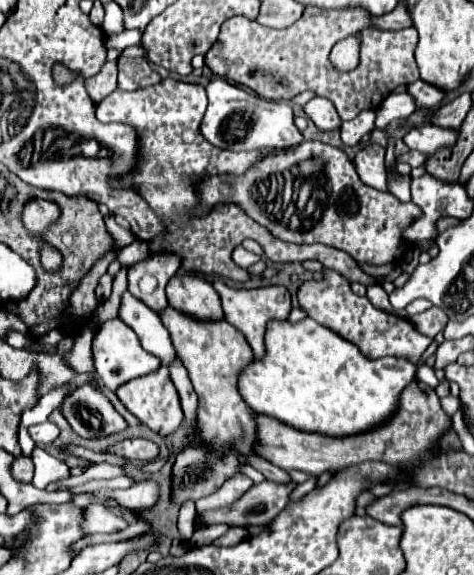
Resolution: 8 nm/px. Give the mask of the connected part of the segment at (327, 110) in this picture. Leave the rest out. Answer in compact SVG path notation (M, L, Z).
M315 97L305 105L307 117L321 129L321 131L331 131L341 127L341 119L333 107L333 103L325 97Z

